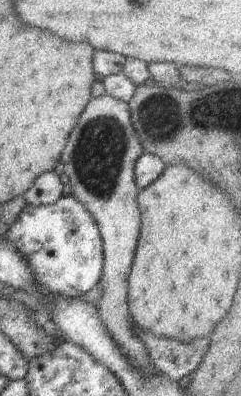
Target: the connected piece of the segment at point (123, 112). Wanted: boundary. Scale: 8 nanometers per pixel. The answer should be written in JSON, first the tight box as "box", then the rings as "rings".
{"box":[61,95,151,373],"rings":[[[109,95],[92,98],[76,122],[67,139],[61,161],[69,177],[67,192],[95,219],[103,243],[104,263],[100,285],[93,298],[109,335],[119,349],[138,365],[151,373],[143,343],[131,333],[131,317],[127,307],[127,277],[139,238],[140,213],[137,205],[139,190],[135,185],[135,161],[144,150],[133,129],[128,103]]]}

